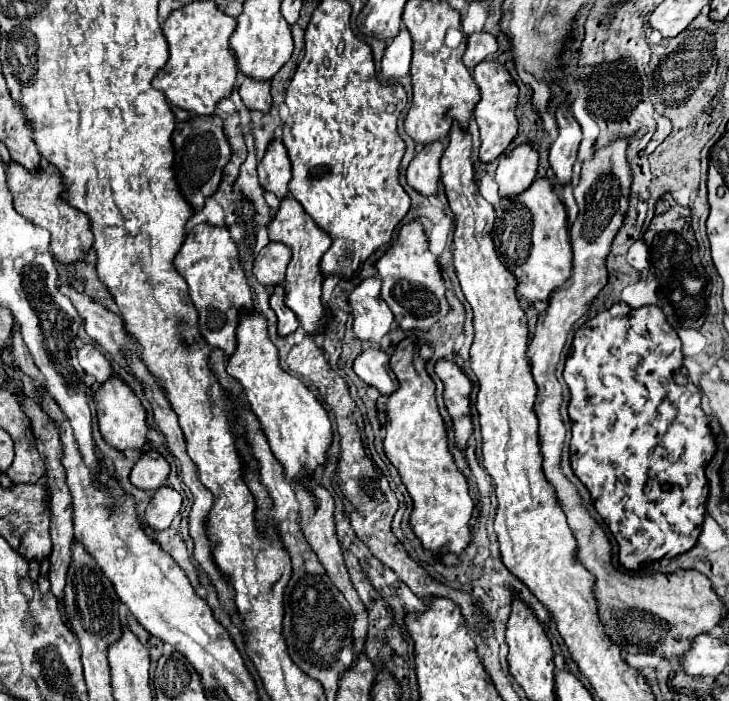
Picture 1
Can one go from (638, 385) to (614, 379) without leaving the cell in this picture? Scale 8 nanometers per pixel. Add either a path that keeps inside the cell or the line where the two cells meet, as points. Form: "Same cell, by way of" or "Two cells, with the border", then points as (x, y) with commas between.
Same cell, by way of (622, 386)

